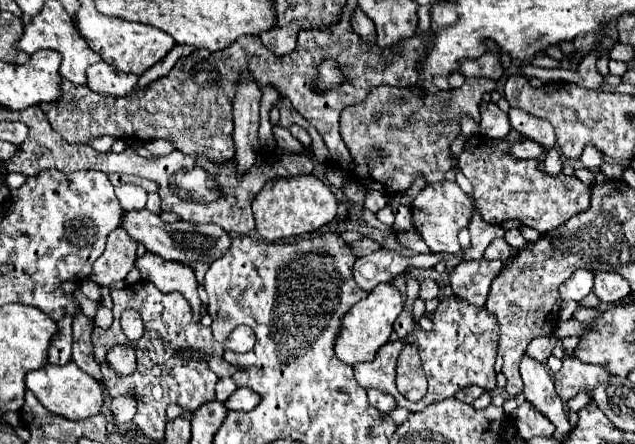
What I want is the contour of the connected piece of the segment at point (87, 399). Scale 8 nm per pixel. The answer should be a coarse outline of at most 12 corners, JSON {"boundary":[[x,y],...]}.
{"boundary":[[73,361],[27,373],[47,411],[71,421],[97,415],[103,389]]}

